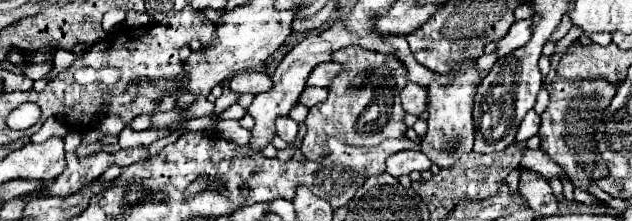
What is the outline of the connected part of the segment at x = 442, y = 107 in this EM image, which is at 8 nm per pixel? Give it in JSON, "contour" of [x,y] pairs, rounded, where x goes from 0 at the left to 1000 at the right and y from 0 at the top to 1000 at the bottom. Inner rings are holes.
{"contour":[[[752,262],[714,271],[710,308],[714,326],[704,335],[710,380],[679,380],[679,588],[666,633],[666,688],[672,688],[676,715],[695,760],[714,760],[714,742],[720,742],[733,688],[745,688],[752,624],[748,443],[758,371],[764,362],[764,335],[755,317]]]}

